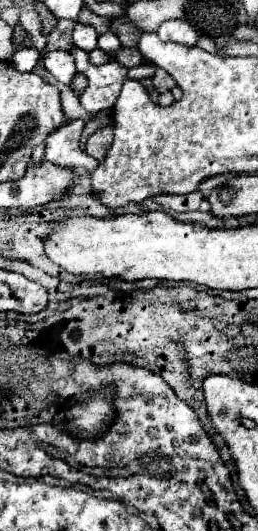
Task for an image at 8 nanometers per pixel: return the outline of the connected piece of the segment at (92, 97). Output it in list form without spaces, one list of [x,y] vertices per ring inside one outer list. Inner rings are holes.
[[[89,61],[89,71],[93,71],[93,81],[89,81],[89,87],[81,95],[81,107],[89,113],[111,109],[121,93],[123,79],[127,77],[127,67],[117,61],[95,67]]]

